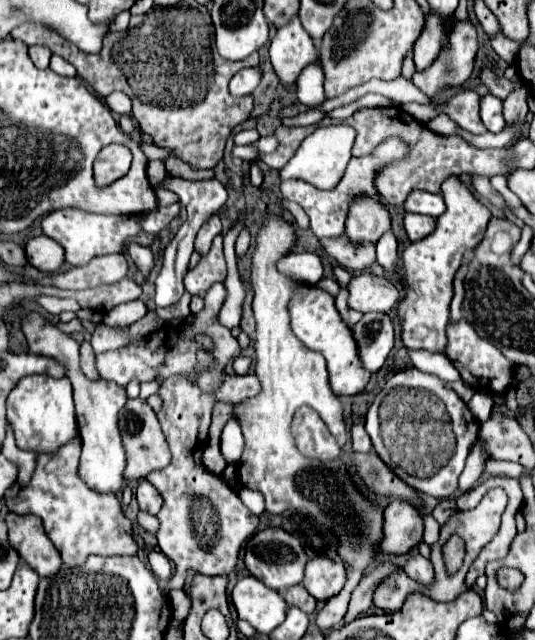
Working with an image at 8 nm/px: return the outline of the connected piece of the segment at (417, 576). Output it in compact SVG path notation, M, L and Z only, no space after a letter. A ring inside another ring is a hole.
M412 556L408 562L406 562L406 566L404 566L404 572L412 578L412 580L416 580L416 582L420 582L420 584L424 584L424 586L430 586L432 582L434 582L434 570L432 570L432 564L430 564L430 560L426 560L424 556Z

